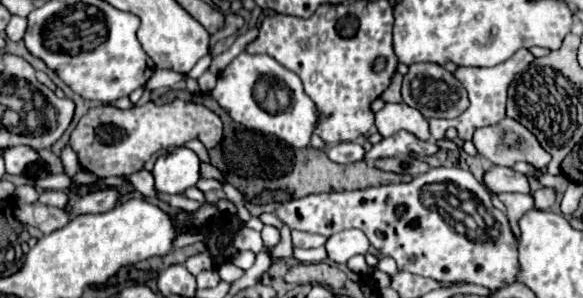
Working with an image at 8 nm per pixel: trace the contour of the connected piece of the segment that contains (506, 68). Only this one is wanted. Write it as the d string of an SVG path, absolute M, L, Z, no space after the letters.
M520 49L516 51L508 61L494 65L494 67L458 67L458 71L454 73L454 77L464 85L464 89L470 95L470 107L456 119L432 119L430 121L430 133L434 139L444 139L444 133L448 127L454 127L458 131L460 139L472 139L474 131L486 125L496 125L498 121L504 119L504 107L506 107L506 91L510 81L516 77L516 73L520 73L522 69L526 69L532 61L532 53L528 49Z

